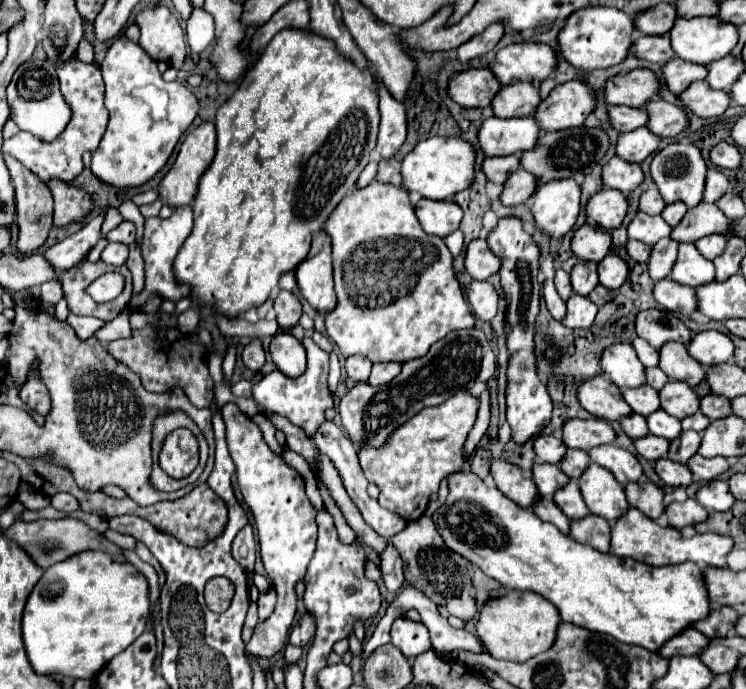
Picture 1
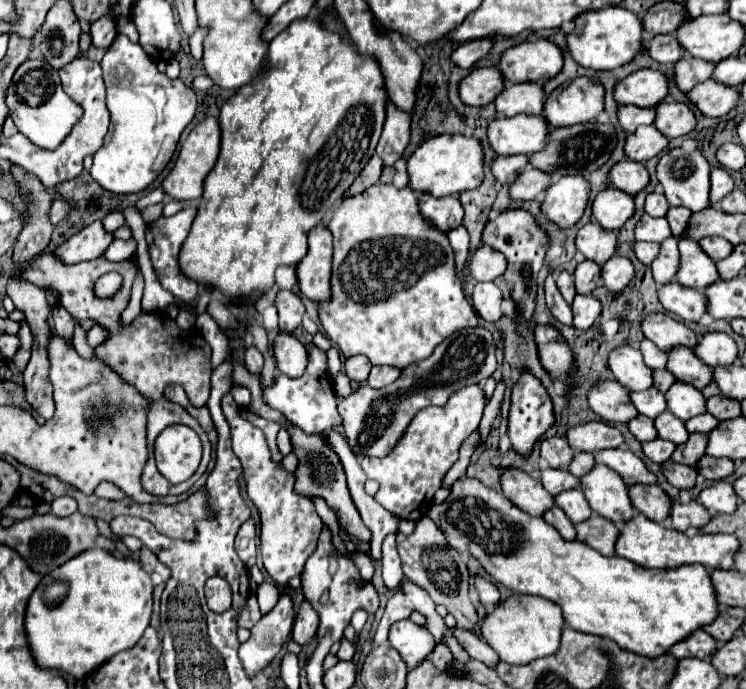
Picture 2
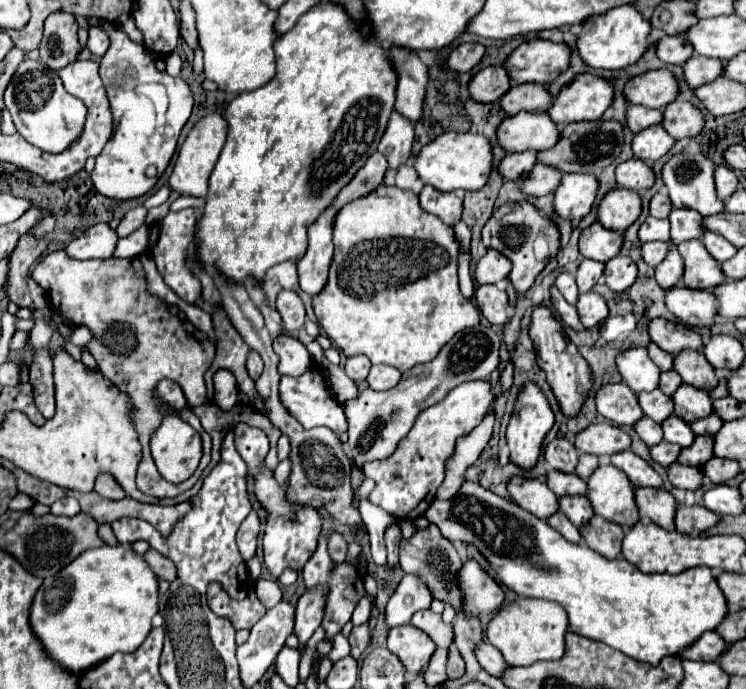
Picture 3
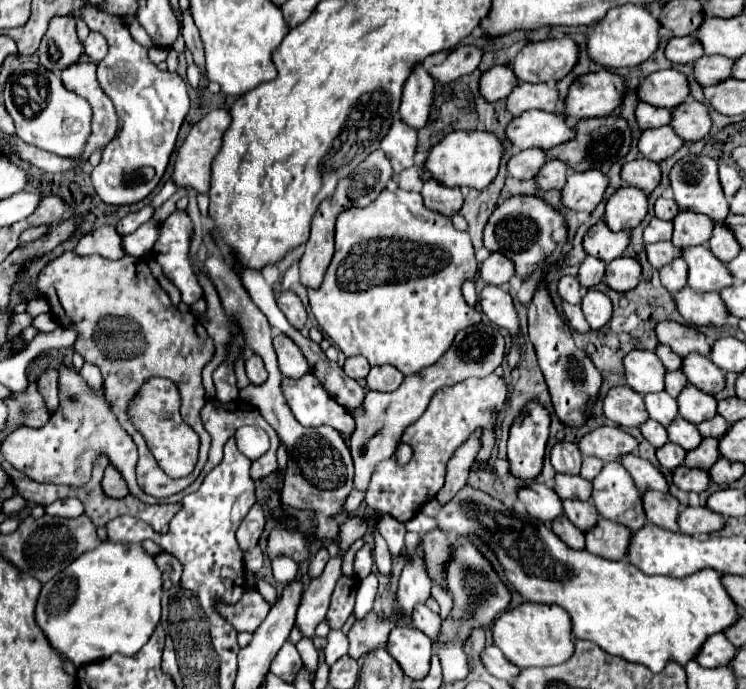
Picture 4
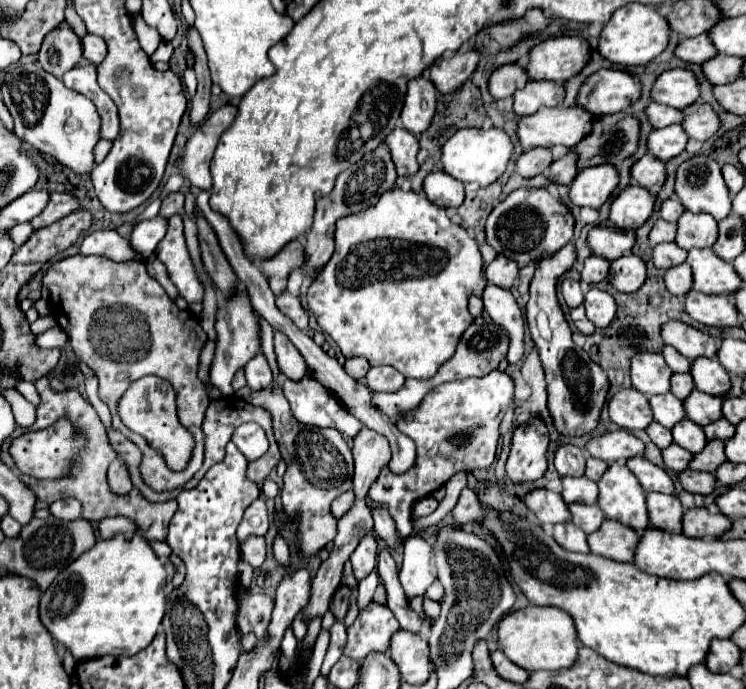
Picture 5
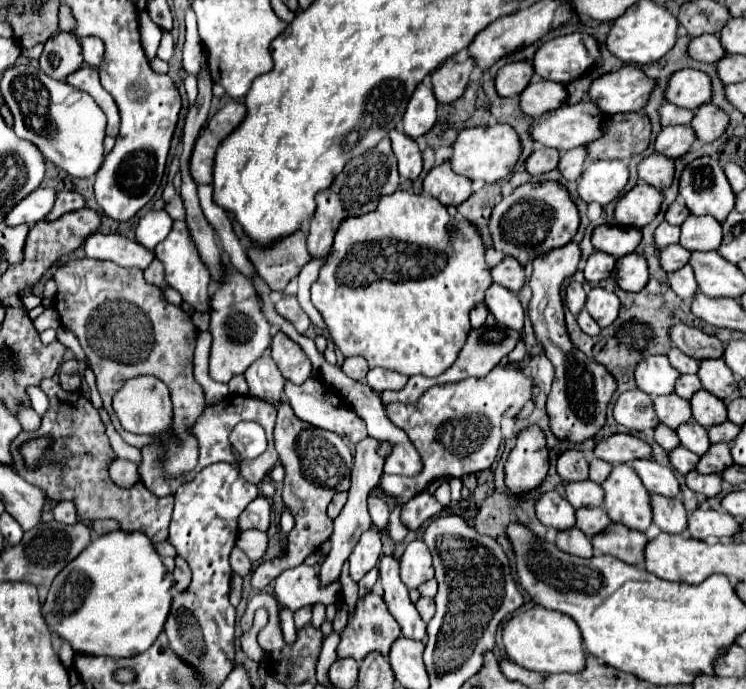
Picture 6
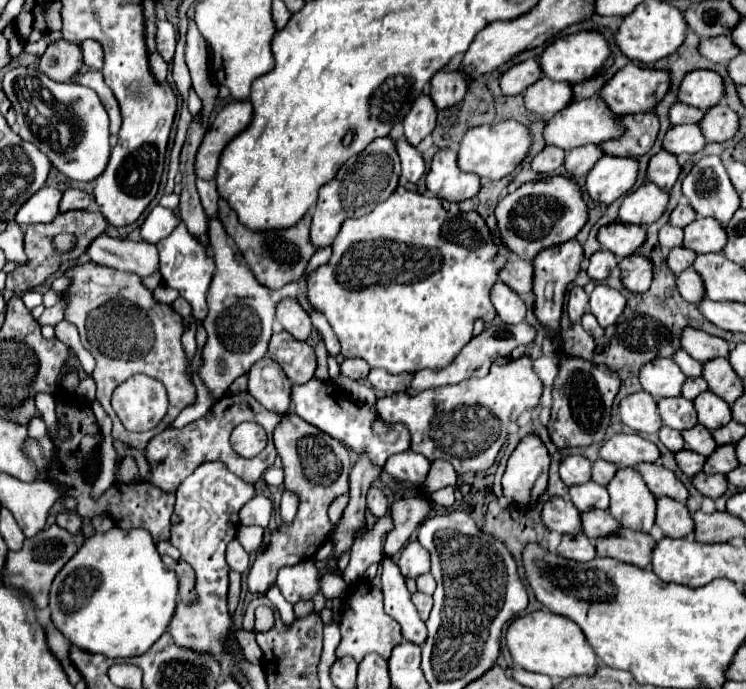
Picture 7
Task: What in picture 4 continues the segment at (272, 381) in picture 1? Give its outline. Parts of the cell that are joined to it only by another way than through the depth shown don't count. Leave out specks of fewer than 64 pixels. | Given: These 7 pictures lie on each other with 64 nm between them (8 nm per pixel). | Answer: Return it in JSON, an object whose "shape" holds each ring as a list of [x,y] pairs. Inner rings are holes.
{"shape":[[[312,372],[304,374],[298,380],[284,378],[282,392],[288,400],[288,406],[296,420],[304,426],[322,426],[328,424],[340,430],[342,436],[350,436],[356,428],[352,414],[342,408],[314,378]]]}

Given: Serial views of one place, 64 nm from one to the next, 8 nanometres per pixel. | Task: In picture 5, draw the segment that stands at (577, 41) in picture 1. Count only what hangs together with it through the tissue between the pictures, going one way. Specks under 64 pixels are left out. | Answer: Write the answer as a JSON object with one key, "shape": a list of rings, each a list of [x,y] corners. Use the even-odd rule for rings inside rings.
{"shape":[[[636,2],[614,12],[614,16],[610,18],[610,22],[604,26],[600,34],[598,50],[610,62],[616,62],[622,66],[640,66],[640,64],[648,64],[660,52],[664,52],[668,46],[668,40],[670,40],[668,20],[660,16],[654,6]]]}

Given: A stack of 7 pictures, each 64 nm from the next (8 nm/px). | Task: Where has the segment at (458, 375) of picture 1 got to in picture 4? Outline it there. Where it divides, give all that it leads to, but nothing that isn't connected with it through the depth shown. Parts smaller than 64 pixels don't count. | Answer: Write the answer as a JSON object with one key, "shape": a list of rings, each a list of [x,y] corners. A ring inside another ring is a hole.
{"shape":[[[484,316],[478,324],[462,330],[456,336],[454,346],[444,354],[444,358],[440,358],[432,368],[426,368],[422,372],[422,376],[404,378],[400,388],[394,390],[394,392],[380,394],[380,392],[370,390],[368,396],[364,398],[364,410],[352,412],[354,420],[356,420],[356,430],[350,438],[352,460],[354,460],[354,466],[356,466],[354,488],[356,490],[368,488],[368,482],[374,474],[376,464],[394,456],[396,444],[402,438],[404,428],[420,418],[420,414],[428,406],[430,396],[434,396],[436,390],[440,390],[444,386],[452,386],[456,382],[462,382],[470,376],[484,378],[488,374],[492,374],[502,364],[504,350],[506,350],[506,338],[504,338],[502,330],[498,326],[494,326],[492,322],[488,322],[486,316]]]}

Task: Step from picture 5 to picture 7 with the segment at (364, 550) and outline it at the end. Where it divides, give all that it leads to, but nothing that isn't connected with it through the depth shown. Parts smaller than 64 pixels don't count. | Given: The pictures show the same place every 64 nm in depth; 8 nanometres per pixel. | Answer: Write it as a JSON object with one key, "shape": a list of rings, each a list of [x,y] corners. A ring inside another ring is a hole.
{"shape":[[[382,518],[374,528],[370,528],[356,544],[352,544],[350,552],[350,561],[342,574],[344,581],[350,584],[356,584],[368,566],[379,563],[381,557],[380,548],[382,548],[382,538],[392,530],[392,518]]]}

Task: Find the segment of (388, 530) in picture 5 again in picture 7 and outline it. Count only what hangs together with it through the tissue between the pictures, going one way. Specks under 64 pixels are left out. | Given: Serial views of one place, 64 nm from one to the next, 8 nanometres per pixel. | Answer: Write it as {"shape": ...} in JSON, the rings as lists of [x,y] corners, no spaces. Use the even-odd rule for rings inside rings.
{"shape":[[[370,486],[370,490],[368,490],[368,510],[372,512],[372,516],[376,516],[376,518],[382,518],[386,512],[388,512],[388,502],[386,502],[386,496],[384,496],[384,492],[378,488],[378,486]]]}

